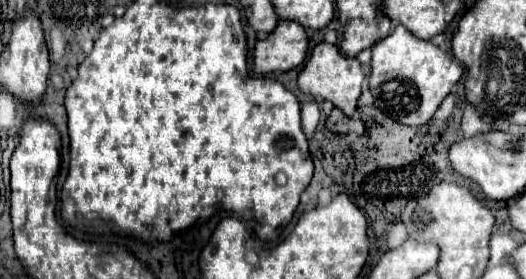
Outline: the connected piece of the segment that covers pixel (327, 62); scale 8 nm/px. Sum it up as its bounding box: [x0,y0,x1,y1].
[298,43,364,117]

